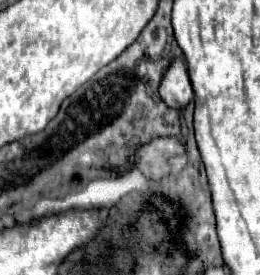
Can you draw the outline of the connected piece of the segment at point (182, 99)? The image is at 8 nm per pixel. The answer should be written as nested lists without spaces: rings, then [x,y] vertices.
[[[174,58],[166,68],[160,82],[160,96],[170,108],[176,108],[176,110],[184,108],[194,98],[188,70],[182,58]]]

